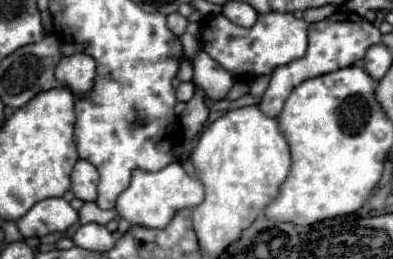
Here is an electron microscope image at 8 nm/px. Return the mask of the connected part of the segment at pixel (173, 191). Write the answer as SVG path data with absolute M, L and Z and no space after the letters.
M174 161L160 171L144 171L136 167L132 171L130 185L116 199L116 211L120 217L134 225L166 227L166 223L170 223L176 211L180 211L182 207L196 207L198 203L202 203L202 199L204 199L202 183L194 175L188 175L178 161Z

